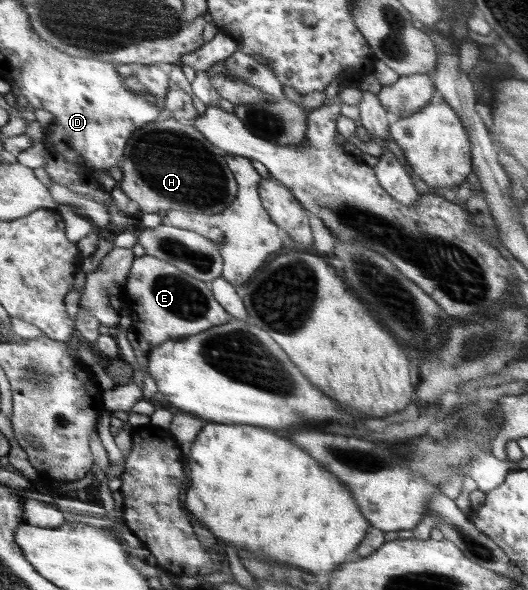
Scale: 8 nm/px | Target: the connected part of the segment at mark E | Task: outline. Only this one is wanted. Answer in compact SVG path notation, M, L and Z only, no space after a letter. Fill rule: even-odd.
M147 253L136 258L125 287L125 297L130 304L136 305L134 328L149 342L151 349L170 339L202 334L232 319L230 312L215 299L210 282L196 279L174 264Z

